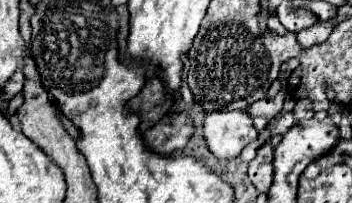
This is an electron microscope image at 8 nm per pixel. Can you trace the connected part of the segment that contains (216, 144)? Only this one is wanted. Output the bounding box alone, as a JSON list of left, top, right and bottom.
[204,109,258,159]

